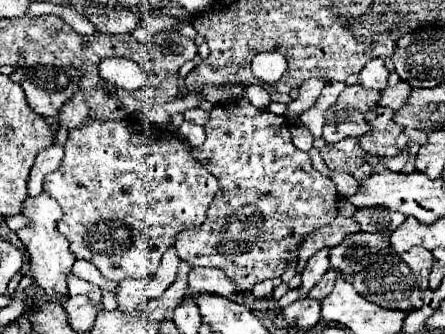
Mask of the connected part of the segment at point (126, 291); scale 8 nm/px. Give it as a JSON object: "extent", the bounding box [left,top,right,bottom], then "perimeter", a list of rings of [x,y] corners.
{"extent":[115,248,181,314],"perimeter":[[[169,248],[163,254],[161,264],[153,276],[141,278],[141,280],[117,282],[115,298],[117,298],[119,310],[123,314],[139,314],[149,300],[161,296],[173,284],[179,262],[181,260],[177,258],[177,252],[173,248]]]}

